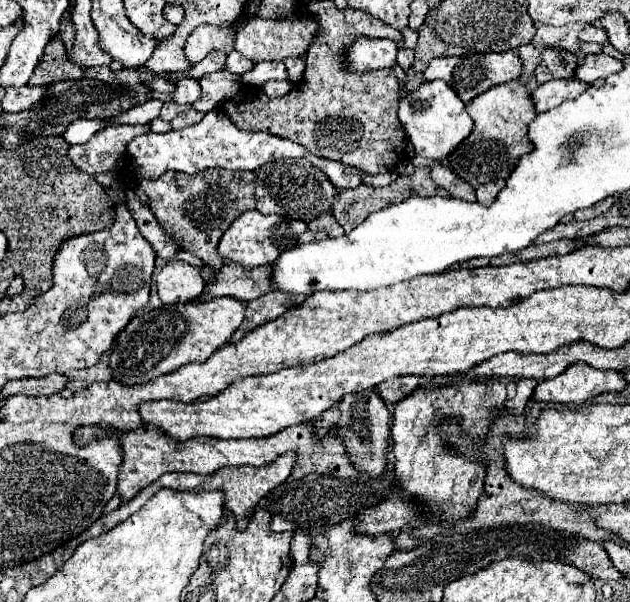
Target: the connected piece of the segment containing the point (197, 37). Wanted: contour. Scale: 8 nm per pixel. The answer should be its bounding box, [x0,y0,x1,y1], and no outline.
[185,22,237,62]

